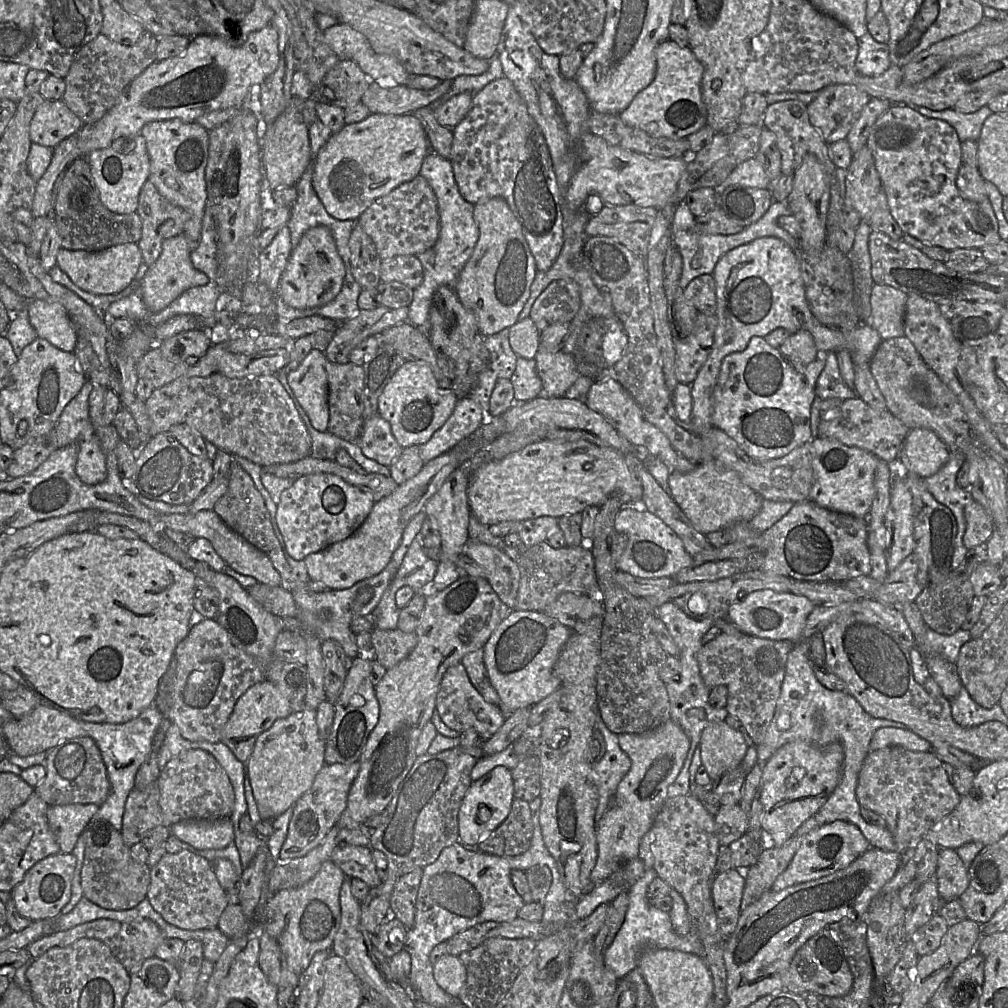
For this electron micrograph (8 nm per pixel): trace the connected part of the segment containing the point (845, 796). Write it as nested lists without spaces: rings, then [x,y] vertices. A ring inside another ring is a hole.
[[[801,640],[789,652],[785,675],[781,685],[774,715],[761,742],[755,745],[757,762],[765,764],[782,745],[801,740],[816,746],[840,742],[844,748],[844,763],[840,781],[827,801],[813,815],[821,824],[843,820],[856,825],[871,847],[896,851],[895,840],[886,826],[877,826],[865,821],[856,798],[858,775],[869,752],[869,744],[876,730],[884,727],[906,729],[901,722],[875,718],[868,714],[860,703],[847,691],[833,691],[823,686],[816,678],[808,640]]]

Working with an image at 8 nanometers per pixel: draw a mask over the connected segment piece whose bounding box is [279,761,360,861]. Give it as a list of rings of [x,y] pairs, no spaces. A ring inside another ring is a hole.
[[[359,761],[349,764],[325,764],[315,777],[311,788],[293,806],[287,837],[279,853],[279,860],[303,857],[315,848],[337,822],[347,806],[348,793],[359,773]]]

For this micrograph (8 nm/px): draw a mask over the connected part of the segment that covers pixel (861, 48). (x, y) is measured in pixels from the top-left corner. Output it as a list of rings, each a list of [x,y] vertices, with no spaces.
[[[869,32],[858,38],[858,55],[855,67],[861,75],[877,77],[890,66],[890,52],[887,43],[877,42]]]

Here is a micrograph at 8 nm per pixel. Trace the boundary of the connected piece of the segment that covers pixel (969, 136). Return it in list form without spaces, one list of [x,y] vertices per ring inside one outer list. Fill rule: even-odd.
[[[986,105],[973,113],[957,112],[953,108],[935,111],[926,107],[914,107],[917,111],[928,117],[940,119],[949,123],[956,130],[961,142],[966,140],[977,141],[979,139],[981,129],[985,120],[993,112]]]

